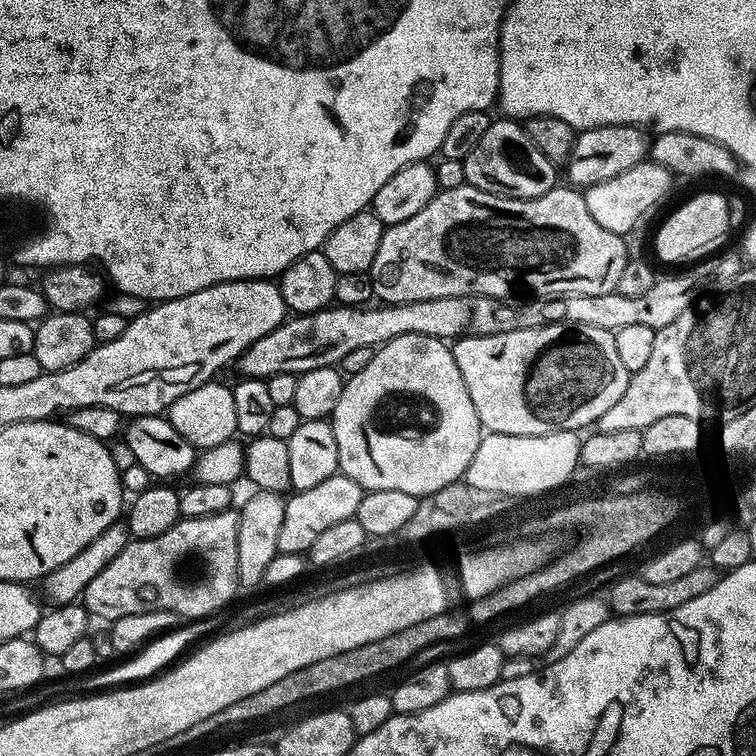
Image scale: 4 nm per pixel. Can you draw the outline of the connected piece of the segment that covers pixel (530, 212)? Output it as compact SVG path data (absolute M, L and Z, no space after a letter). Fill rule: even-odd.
M471 186L459 188L445 188L437 191L434 197L414 218L406 218L406 222L398 222L385 227L382 242L378 242L378 252L374 254L374 262L370 269L370 283L372 295L377 301L386 304L409 304L422 302L434 298L450 298L451 296L492 296L496 300L507 301L509 298L524 297L566 297L578 295L606 295L616 291L618 278L622 278L622 270L630 259L630 253L624 249L624 236L614 234L610 230L602 230L594 218L586 210L583 195L572 186L555 186L541 197L532 197L529 200L518 197L496 195L483 192Z

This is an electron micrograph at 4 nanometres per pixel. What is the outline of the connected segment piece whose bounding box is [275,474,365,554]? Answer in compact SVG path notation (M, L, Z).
M343 474L326 478L326 482L318 482L318 486L310 486L310 490L293 491L283 501L283 512L280 515L280 525L275 538L277 553L300 554L307 551L318 534L322 534L322 530L330 530L330 526L355 517L358 502L364 497L364 494L363 488L358 487Z

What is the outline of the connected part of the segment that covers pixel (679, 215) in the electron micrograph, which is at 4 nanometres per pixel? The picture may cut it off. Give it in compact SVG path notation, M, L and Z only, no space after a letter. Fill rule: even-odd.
M700 192L697 196L689 198L685 204L680 204L664 221L660 224L660 229L656 232L656 256L664 264L680 264L686 262L696 262L701 258L713 255L724 244L724 239L733 231L730 226L730 212L727 210L727 198L721 192Z

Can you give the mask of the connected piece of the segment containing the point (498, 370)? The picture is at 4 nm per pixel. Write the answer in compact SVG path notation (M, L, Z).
M559 323L534 326L533 329L510 330L509 332L490 334L489 336L462 336L451 345L451 350L454 362L462 374L462 382L470 394L475 419L478 421L479 427L488 434L493 432L510 434L511 436L541 436L551 432L576 434L579 428L584 428L587 424L595 425L600 416L606 414L606 410L610 410L610 406L614 406L614 402L618 402L618 398L622 398L630 375L626 366L622 366L622 358L618 358L618 346L614 346L613 333L595 326L585 328L580 327L579 324Z

